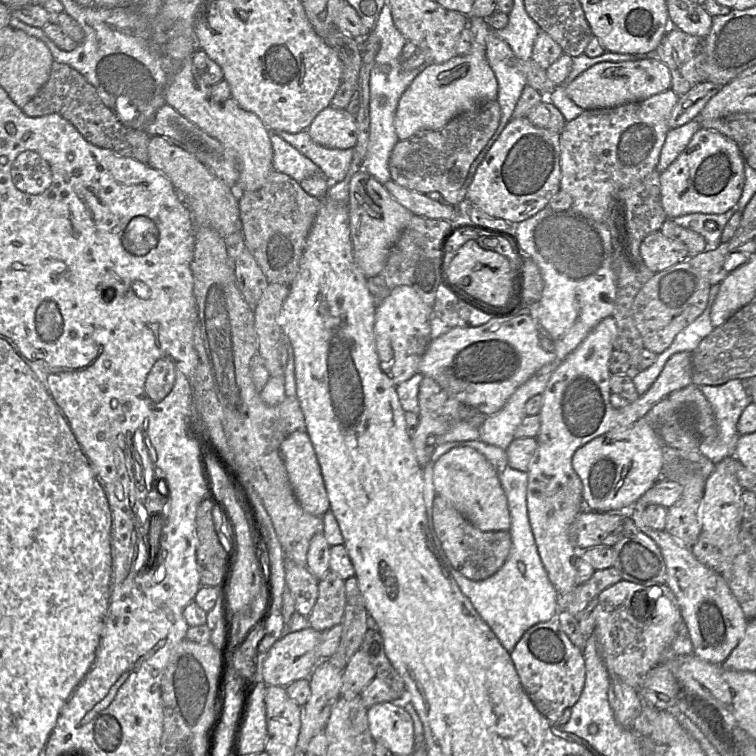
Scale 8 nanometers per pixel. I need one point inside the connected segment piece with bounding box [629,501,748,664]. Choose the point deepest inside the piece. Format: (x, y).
(716, 624)

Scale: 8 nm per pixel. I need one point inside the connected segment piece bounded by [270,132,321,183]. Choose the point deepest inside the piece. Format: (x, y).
(286, 159)

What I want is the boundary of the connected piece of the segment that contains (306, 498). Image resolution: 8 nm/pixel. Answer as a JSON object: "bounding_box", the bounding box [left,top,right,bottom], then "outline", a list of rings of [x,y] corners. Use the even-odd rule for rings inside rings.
{"bounding_box":[280,431,330,516],"outline":[[[306,431],[291,433],[280,445],[289,482],[301,507],[309,514],[322,516],[330,510],[321,468]]]}

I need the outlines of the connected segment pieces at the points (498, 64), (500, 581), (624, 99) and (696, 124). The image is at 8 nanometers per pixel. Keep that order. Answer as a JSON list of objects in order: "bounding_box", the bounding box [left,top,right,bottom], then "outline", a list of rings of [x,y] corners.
[{"bounding_box":[464,28,528,202],"outline":[[[491,28],[486,36],[486,57],[498,81],[497,101],[501,110],[501,118],[496,131],[469,169],[468,176],[464,183],[464,188],[466,188],[464,192],[464,202],[467,202],[466,193],[478,166],[483,161],[494,142],[498,139],[505,126],[513,118],[515,106],[523,89],[528,84],[525,75],[514,67],[516,56],[510,46],[504,40],[496,36]]]},{"bounding_box":[430,440,558,653],"outline":[[[480,440],[455,441],[437,445],[430,462],[436,462],[443,454],[459,446],[476,449],[486,457],[496,471],[510,512],[511,548],[504,565],[491,577],[478,581],[468,579],[455,570],[450,561],[441,559],[461,592],[471,601],[480,617],[490,627],[501,645],[510,653],[530,627],[556,617],[558,593],[543,566],[530,527],[527,511],[527,472],[515,470],[509,466],[506,450]]]},{"bounding_box":[565,56,671,110],"outline":[[[651,56],[633,61],[597,63],[565,86],[569,98],[584,110],[642,101],[668,89],[671,89],[671,74],[667,65]]]},{"bounding_box":[656,119,700,173],"outline":[[[694,119],[667,132],[656,166],[659,173],[663,172],[679,156],[700,128],[700,119]]]}]

